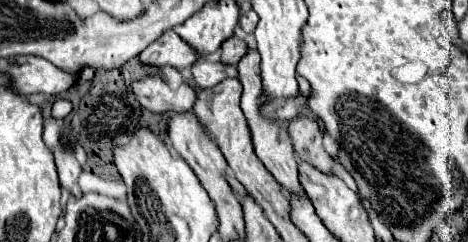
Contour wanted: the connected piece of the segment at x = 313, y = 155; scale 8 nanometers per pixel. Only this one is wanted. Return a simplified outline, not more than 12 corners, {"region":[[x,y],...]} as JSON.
{"region":[[311,116],[289,122],[289,136],[301,160],[333,172],[323,132]]}

